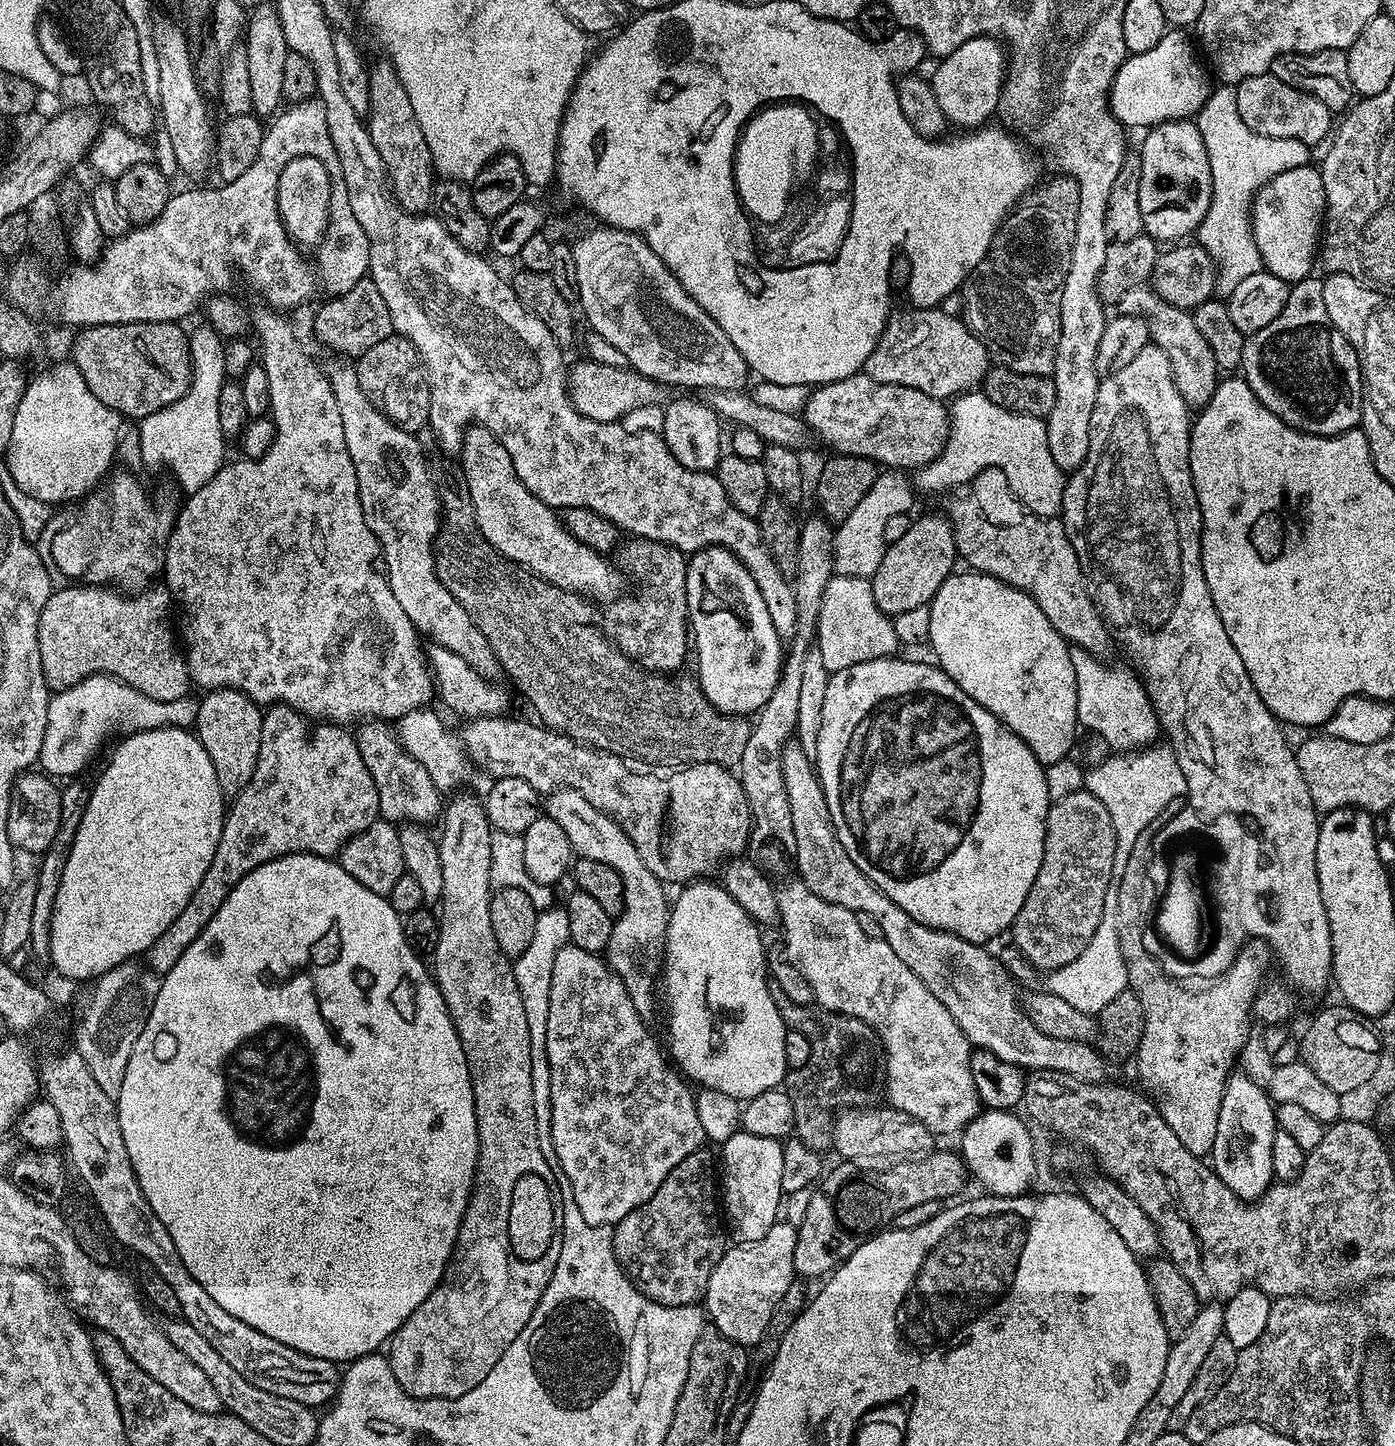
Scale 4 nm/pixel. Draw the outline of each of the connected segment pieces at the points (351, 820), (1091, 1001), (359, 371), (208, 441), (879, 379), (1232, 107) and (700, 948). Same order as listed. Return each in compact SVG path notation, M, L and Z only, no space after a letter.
M278 704L269 707L264 712L264 721L262 722L262 738L260 739L260 749L258 750L258 766L254 766L254 778L246 782L246 786L231 801L224 818L224 829L222 838L218 842L218 850L214 850L214 862L210 862L210 870L202 877L202 882L198 882L198 890L190 894L190 900L220 900L226 902L230 890L250 870L270 862L274 858L282 858L286 854L298 854L299 852L309 852L315 856L335 857L340 849L344 847L346 841L362 834L380 816L380 807L378 806L378 790L374 786L374 778L370 778L370 770L366 762L362 762L362 754L358 754L355 735L351 731L347 732L347 727L341 726L336 722L313 722L309 717L286 704Z
M1153 742L1147 748L1108 755L1112 756L1085 771L1083 782L1086 791L1094 794L1094 798L1098 798L1098 802L1106 806L1110 822L1114 822L1114 867L1110 870L1110 886L1106 886L1102 922L1098 922L1094 938L1090 938L1086 950L1082 950L1082 954L1078 954L1074 962L1056 968L1046 976L1046 991L1058 994L1058 998L1063 998L1069 1006L1074 1006L1074 1010L1093 1014L1098 1014L1129 987L1126 962L1118 940L1118 886L1121 885L1122 874L1126 872L1131 847L1138 834L1146 826L1150 826L1150 822L1154 822L1154 818L1158 818L1158 814L1162 814L1174 798L1186 793L1186 778L1182 778L1175 750L1167 743Z
M391 335L382 338L378 346L370 346L358 356L354 367L358 386L366 394L366 398L388 420L393 420L402 430L416 434L419 428L427 425L430 414L430 390L424 364L420 360L418 350L405 336Z
M209 326L196 328L190 332L188 356L192 360L192 381L186 394L182 394L182 398L178 398L178 402L145 416L139 421L141 458L152 468L165 468L188 494L202 490L202 486L206 486L206 482L210 482L210 478L214 478L214 474L226 460L224 457L226 441L222 434L221 423L218 422L218 398L226 383L224 346L225 341L221 335Z
M912 308L908 312L893 311L888 318L884 333L878 338L874 350L865 362L863 371L873 384L897 384L922 390L941 402L973 391L988 373L990 361L988 352L976 335L964 325L960 316L946 314L941 308Z
M1225 83L1219 87L1209 91L1204 105L1194 116L1210 158L1212 179L1210 204L1194 236L1216 264L1217 293L1229 294L1238 282L1265 269L1252 233L1252 199L1263 184L1278 174L1309 163L1310 148L1294 138L1266 138L1266 134L1254 134L1238 114L1235 87Z
M697 878L685 883L679 889L680 897L670 908L662 965L662 996L668 999L667 1051L670 1056L672 1051L671 1059L674 1064L676 1059L677 1064L675 1067L693 1085L730 1094L730 1098L747 1102L785 1083L790 1071L786 1062L786 1034L789 1029L768 989L768 954L766 943L760 937L761 925L746 914L734 898L730 898L723 883L711 884L710 881Z

